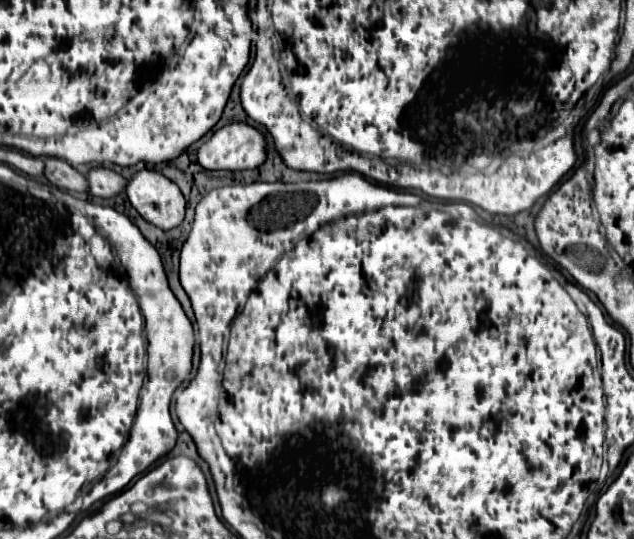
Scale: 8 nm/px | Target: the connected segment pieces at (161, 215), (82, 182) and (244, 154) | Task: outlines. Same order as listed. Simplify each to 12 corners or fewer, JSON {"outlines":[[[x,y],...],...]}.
{"outlines":[[[137,172],[127,198],[149,224],[185,218],[181,190],[159,172]],[[49,158],[45,178],[61,190],[89,192],[87,178]],[[227,124],[199,148],[207,170],[253,170],[267,160],[257,128]]]}

